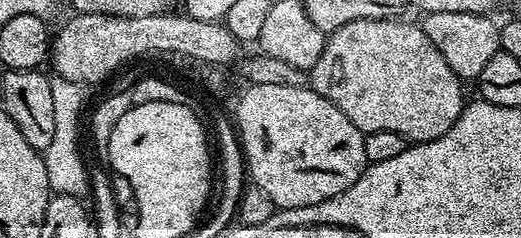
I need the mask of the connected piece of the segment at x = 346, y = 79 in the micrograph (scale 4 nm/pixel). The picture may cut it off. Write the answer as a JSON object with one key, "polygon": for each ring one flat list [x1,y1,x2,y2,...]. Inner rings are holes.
{"polygon":[[385,17,384,19,356,19,352,23,344,23,344,27,340,27,335,33,327,36,324,51,320,51,320,59,316,59,316,63,308,71,308,85,320,95,324,95,324,99,336,103,336,107,340,107,340,111,344,111,344,115,348,115,348,119,352,119,354,126,364,135,394,132,396,135,406,138,410,143,435,141,440,139,440,135,444,135,444,131,448,131,448,127,452,127,452,123,456,123,456,119,460,119,464,104,464,96,462,97,464,81,463,78,454,74,452,67,448,67,448,63,444,63,444,55,440,55,440,51,436,51,436,47,432,47,432,39,428,39,428,35,421,27,417,24,409,25,408,22,402,20]]}

